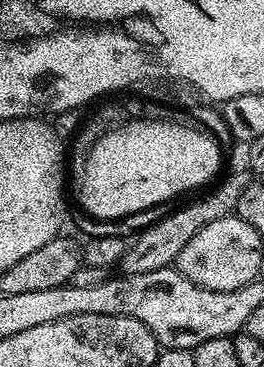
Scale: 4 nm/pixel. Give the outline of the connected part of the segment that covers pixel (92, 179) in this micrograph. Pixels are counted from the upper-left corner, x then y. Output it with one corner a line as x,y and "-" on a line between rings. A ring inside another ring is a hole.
127,121
127,125
107,131
86,153
82,205
89,216
116,221
153,205
166,205
189,189
201,190
211,184
222,165
223,150
210,133
177,121

